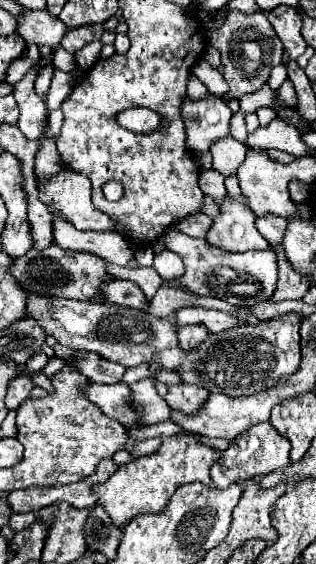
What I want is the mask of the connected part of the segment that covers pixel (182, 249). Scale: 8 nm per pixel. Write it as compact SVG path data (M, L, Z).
M170 228L164 234L164 242L168 250L176 252L184 260L186 266L186 274L182 278L168 282L174 288L188 288L198 296L214 296L236 306L256 306L260 302L270 300L272 292L276 290L278 262L276 252L272 252L272 248L264 252L242 252L242 254L220 252L218 248L208 246L204 238L190 238L174 228Z

